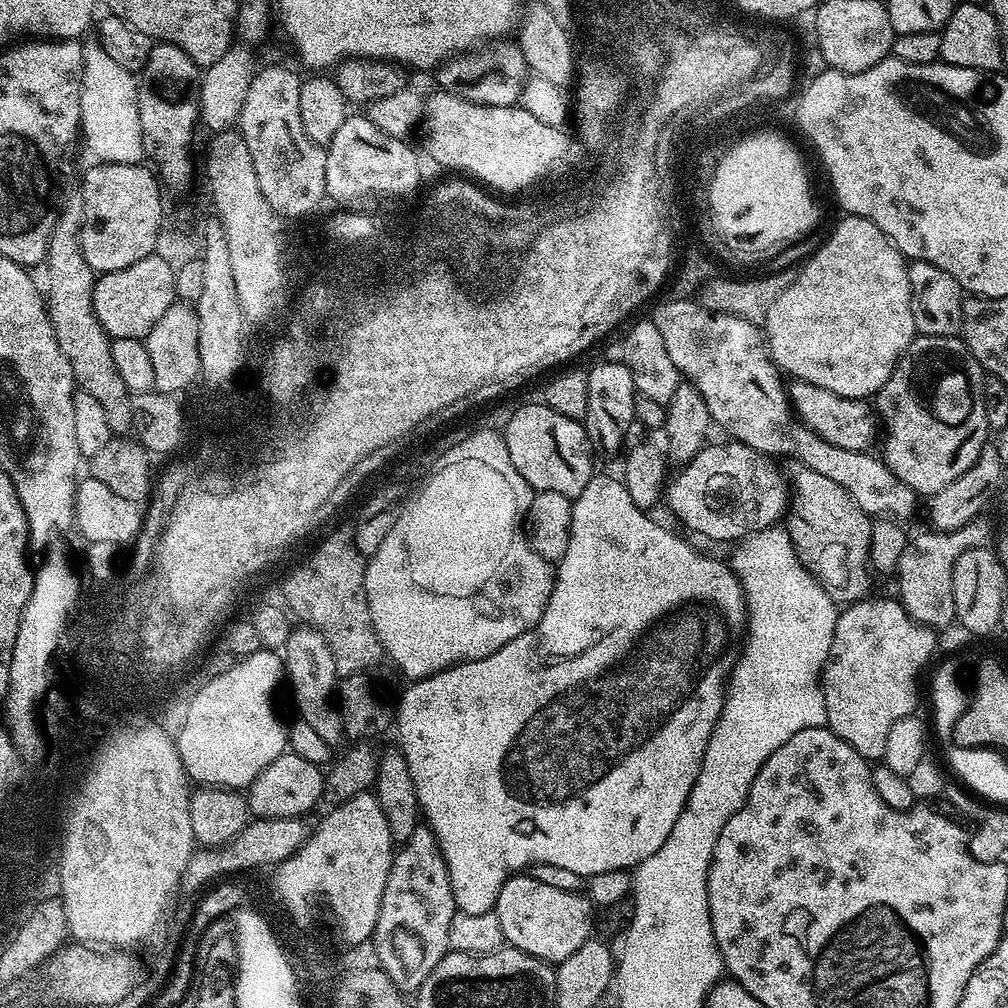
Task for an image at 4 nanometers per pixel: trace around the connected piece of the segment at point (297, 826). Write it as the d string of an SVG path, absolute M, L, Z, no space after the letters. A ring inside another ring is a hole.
M300 818L249 819L248 825L229 844L224 844L220 848L200 848L193 851L184 871L183 887L203 889L217 878L231 877L228 876L231 872L248 872L251 868L280 864L281 861L294 855L307 840L310 828L304 823L305 821Z

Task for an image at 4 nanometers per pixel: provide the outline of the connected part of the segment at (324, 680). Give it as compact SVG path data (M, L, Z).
M296 626L286 638L282 649L282 663L286 684L292 687L292 700L296 703L299 719L310 722L311 728L327 744L345 743L344 720L334 707L334 693L338 688L338 673L334 654L326 646L326 638L314 627Z

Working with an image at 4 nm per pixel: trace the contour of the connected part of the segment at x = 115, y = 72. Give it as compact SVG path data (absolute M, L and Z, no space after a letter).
M85 39L84 69L80 75L80 131L82 141L96 155L97 161L106 164L139 164L145 159L142 142L142 126L138 114L138 80L133 73L127 72L106 50L102 50L99 39Z

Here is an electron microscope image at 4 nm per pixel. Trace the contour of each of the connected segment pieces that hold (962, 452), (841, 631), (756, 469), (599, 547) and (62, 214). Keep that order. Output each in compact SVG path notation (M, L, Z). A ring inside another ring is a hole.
M917 335L904 351L890 378L874 397L874 408L882 425L882 459L885 466L906 486L927 498L938 490L946 490L954 478L962 478L980 457L980 451L989 443L990 429L984 405L984 367L970 354L960 336Z
M865 598L856 604L849 604L837 615L834 638L830 646L828 660L824 663L822 687L826 702L826 727L842 742L854 746L860 757L869 762L883 761L886 738L894 722L913 715L916 709L916 675L924 668L924 663L936 648L937 633L918 624L904 609L899 599L872 600Z
M709 443L699 454L679 469L676 477L666 484L666 504L668 508L689 528L708 540L732 540L739 542L767 528L779 525L785 519L790 503L790 485L785 473L776 469L777 461L770 456L763 456L745 444Z
M600 474L592 475L590 482L586 482L586 490L582 490L582 494L578 494L573 499L570 546L566 546L566 554L558 561L552 582L550 602L546 602L546 610L539 622L530 630L526 630L526 634L506 642L506 646L502 646L502 650L498 650L486 658L467 660L465 664L456 664L452 668L435 672L433 676L411 681L407 685L409 688L400 696L400 705L398 703L395 705L394 732L400 735L398 747L404 754L406 766L410 766L410 778L414 778L414 790L418 794L423 819L436 835L436 843L440 845L440 852L446 862L446 870L450 874L454 902L459 911L468 914L486 914L493 911L504 883L512 876L531 869L533 864L563 866L566 870L574 870L574 874L585 878L594 874L602 874L602 870L635 869L636 865L641 864L646 858L650 858L650 854L654 854L658 850L658 846L662 846L662 842L666 842L666 838L670 838L670 830L674 830L674 822L678 822L678 814L682 814L682 810L690 798L690 790L694 790L694 782L698 778L698 770L702 766L706 746L710 742L710 734L722 714L726 681L731 677L732 670L735 668L737 660L740 659L742 641L745 639L748 623L748 605L744 602L744 591L740 585L740 579L736 577L736 573L725 561L723 564L722 561L715 560L714 557L707 556L704 552L695 552L678 533L663 528L658 521L651 520L648 516L651 515L645 509L634 506L623 479L616 477L615 480L612 476L600 476Z
M79 191L72 192L68 201L63 201L56 217L56 225L50 234L50 246L48 253L44 255L43 267L48 267L48 292L46 288L46 307L48 317L54 326L54 332L58 338L60 349L70 361L70 366L76 375L79 391L91 394L97 402L106 410L106 422L110 422L110 430L114 434L128 434L133 431L132 422L132 398L126 382L122 382L122 374L118 374L118 366L114 366L114 354L112 353L113 337L98 322L94 314L94 286L98 279L93 272L90 262L86 262L86 254L80 249L80 227L84 221L84 197Z

